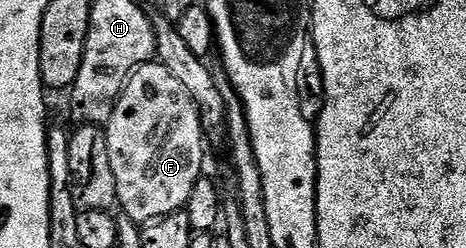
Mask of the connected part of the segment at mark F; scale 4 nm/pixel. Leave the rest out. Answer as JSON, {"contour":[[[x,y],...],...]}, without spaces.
{"contour":[[[159,63],[140,65],[129,77],[121,98],[117,101],[115,111],[109,124],[104,126],[107,139],[107,155],[111,155],[111,171],[115,171],[117,188],[117,205],[120,212],[132,221],[144,223],[158,221],[172,213],[182,212],[191,195],[191,187],[203,175],[205,165],[205,144],[207,138],[201,131],[199,111],[183,91],[182,85]]]}

